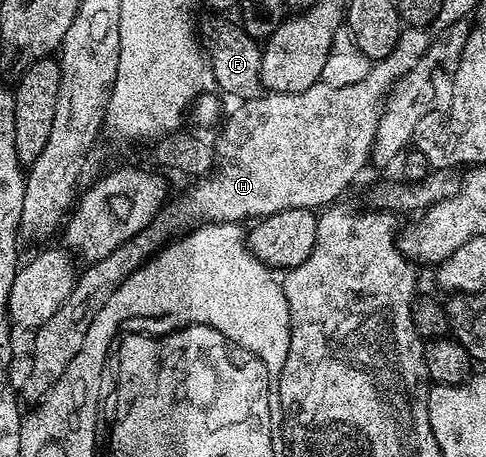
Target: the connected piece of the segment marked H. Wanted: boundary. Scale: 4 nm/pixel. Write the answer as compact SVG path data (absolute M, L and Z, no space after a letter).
M404 27L397 38L397 46L393 46L393 50L384 60L374 61L369 74L365 74L365 78L353 86L329 86L320 82L309 86L309 90L301 90L301 94L267 92L254 96L251 100L236 103L236 108L228 116L226 113L218 129L219 137L213 140L215 167L206 176L196 179L192 183L195 185L184 196L177 197L175 201L172 199L160 208L159 215L145 230L129 238L129 242L117 246L113 254L88 263L87 269L78 273L72 293L61 304L61 308L47 322L35 329L36 341L30 354L33 374L29 374L29 382L25 382L21 389L22 403L34 406L45 394L49 394L49 390L53 390L61 374L67 372L69 362L73 362L77 350L81 350L81 342L85 342L89 322L96 320L97 310L101 310L101 306L109 302L111 295L119 289L124 280L128 280L142 264L151 259L156 250L162 248L176 234L182 234L206 223L234 224L244 222L243 220L251 222L256 218L281 214L281 210L323 210L334 205L338 201L335 199L358 178L359 171L369 164L380 111L390 97L395 83L406 72L413 70L417 62L421 62L425 50L432 42L432 37L426 36L427 34L421 28Z

